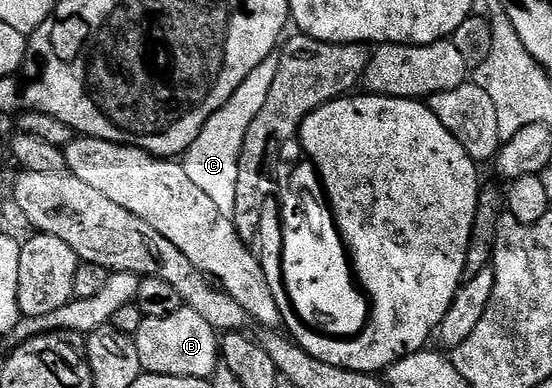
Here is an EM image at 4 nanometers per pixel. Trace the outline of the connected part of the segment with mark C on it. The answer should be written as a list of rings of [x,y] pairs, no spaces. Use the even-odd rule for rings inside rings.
[[[272,54],[234,89],[234,97],[215,111],[202,125],[198,137],[182,156],[182,175],[188,178],[195,190],[206,193],[214,205],[218,205],[218,213],[231,217],[234,213],[236,186],[238,185],[238,157],[242,153],[242,141],[246,141],[246,133],[250,129],[250,121],[258,117],[262,105],[266,105],[266,97],[270,94],[270,85],[274,85],[274,77],[278,74],[279,54]]]

